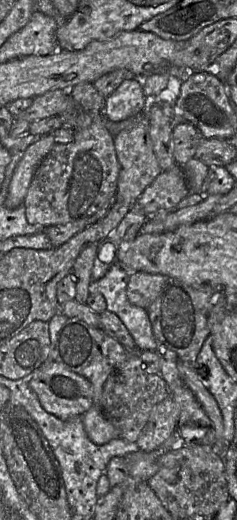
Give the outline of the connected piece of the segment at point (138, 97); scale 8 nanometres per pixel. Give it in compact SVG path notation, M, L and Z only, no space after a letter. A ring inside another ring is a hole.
M126 79L106 98L104 116L110 121L120 122L145 112L149 104L142 79Z

